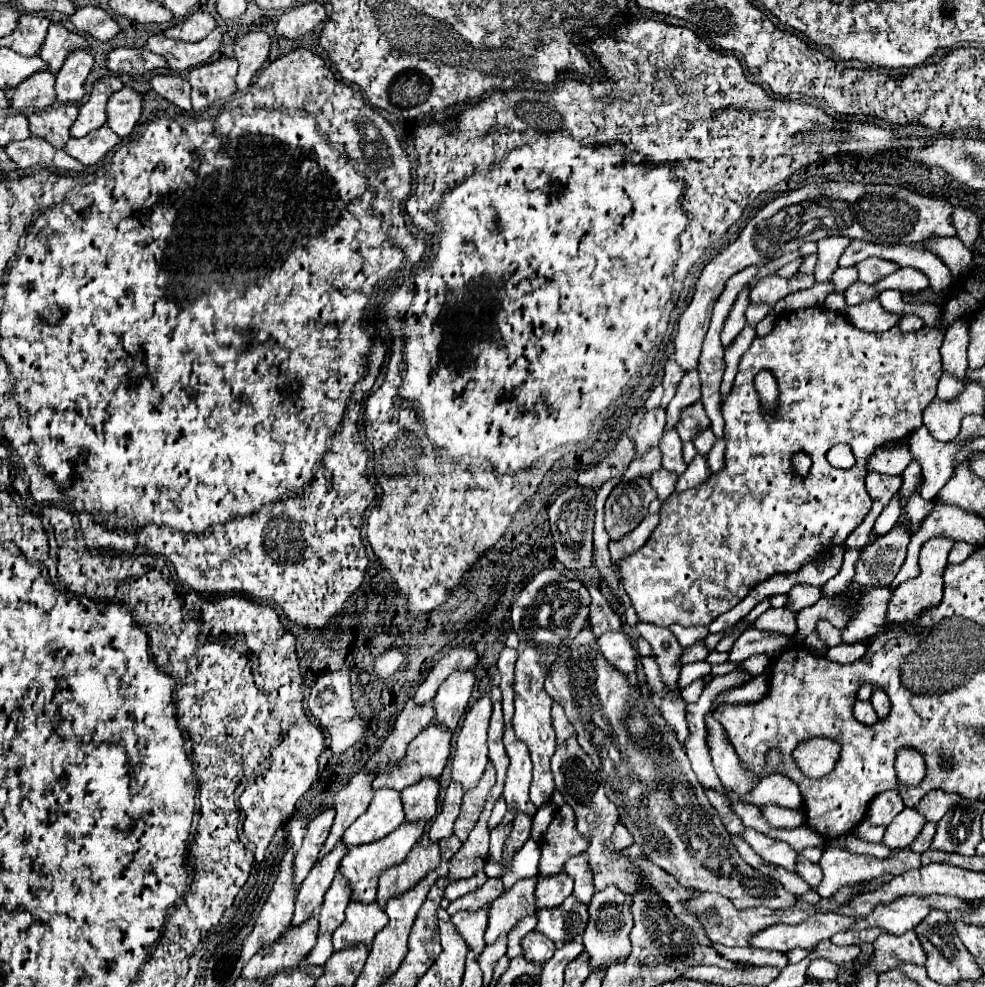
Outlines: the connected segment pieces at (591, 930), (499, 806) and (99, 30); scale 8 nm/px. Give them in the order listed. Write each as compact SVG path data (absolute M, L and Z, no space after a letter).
M616 886L594 892L594 896L588 904L590 920L588 920L588 926L586 926L586 932L584 932L584 946L586 946L586 952L590 954L590 964L594 968L612 964L612 962L628 956L628 952L630 952L628 934L632 930L630 904L632 904L630 896L624 896L624 892L620 892Z
M500 798L500 800L496 802L496 806L494 806L492 816L490 816L490 830L496 828L496 824L504 818L504 814L506 814L506 802L504 802L504 798Z
M98 6L78 8L76 14L70 16L70 22L78 32L92 34L92 38L102 42L112 40L120 32L118 22L104 8L98 8Z

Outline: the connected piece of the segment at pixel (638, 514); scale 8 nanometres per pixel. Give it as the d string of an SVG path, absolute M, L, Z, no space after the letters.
M634 478L616 486L606 502L606 532L616 542L632 532L646 516L650 502L656 498L654 488L646 478Z

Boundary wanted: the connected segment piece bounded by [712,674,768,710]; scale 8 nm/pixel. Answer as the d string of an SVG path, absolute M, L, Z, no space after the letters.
M760 674L752 682L740 686L738 690L724 690L714 696L712 710L716 710L720 704L754 704L764 698L768 692L768 676Z

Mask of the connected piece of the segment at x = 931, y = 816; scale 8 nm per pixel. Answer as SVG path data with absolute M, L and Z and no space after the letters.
M932 790L916 804L916 810L920 810L928 822L938 822L948 812L948 808L956 804L956 800L960 800L956 794Z

